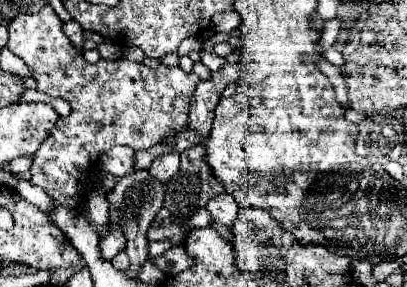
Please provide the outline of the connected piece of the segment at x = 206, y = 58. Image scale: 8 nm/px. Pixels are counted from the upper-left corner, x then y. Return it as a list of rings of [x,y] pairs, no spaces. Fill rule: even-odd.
[[[200,51],[200,57],[202,57],[202,63],[204,63],[210,71],[218,71],[218,69],[222,69],[222,65],[226,63],[224,57],[218,57],[218,55],[212,53],[212,51]]]

